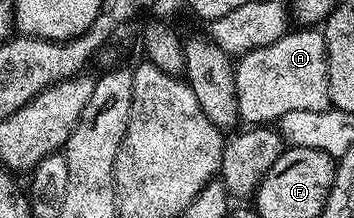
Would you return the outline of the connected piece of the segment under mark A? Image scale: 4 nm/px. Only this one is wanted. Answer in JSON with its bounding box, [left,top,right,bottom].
[235,27,330,126]

